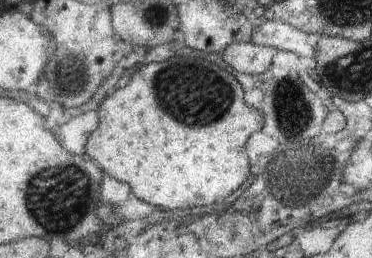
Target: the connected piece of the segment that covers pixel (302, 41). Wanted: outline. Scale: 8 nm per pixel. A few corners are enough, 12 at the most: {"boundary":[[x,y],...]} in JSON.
{"boundary":[[267,20],[251,43],[315,57],[309,34],[281,20]]}

